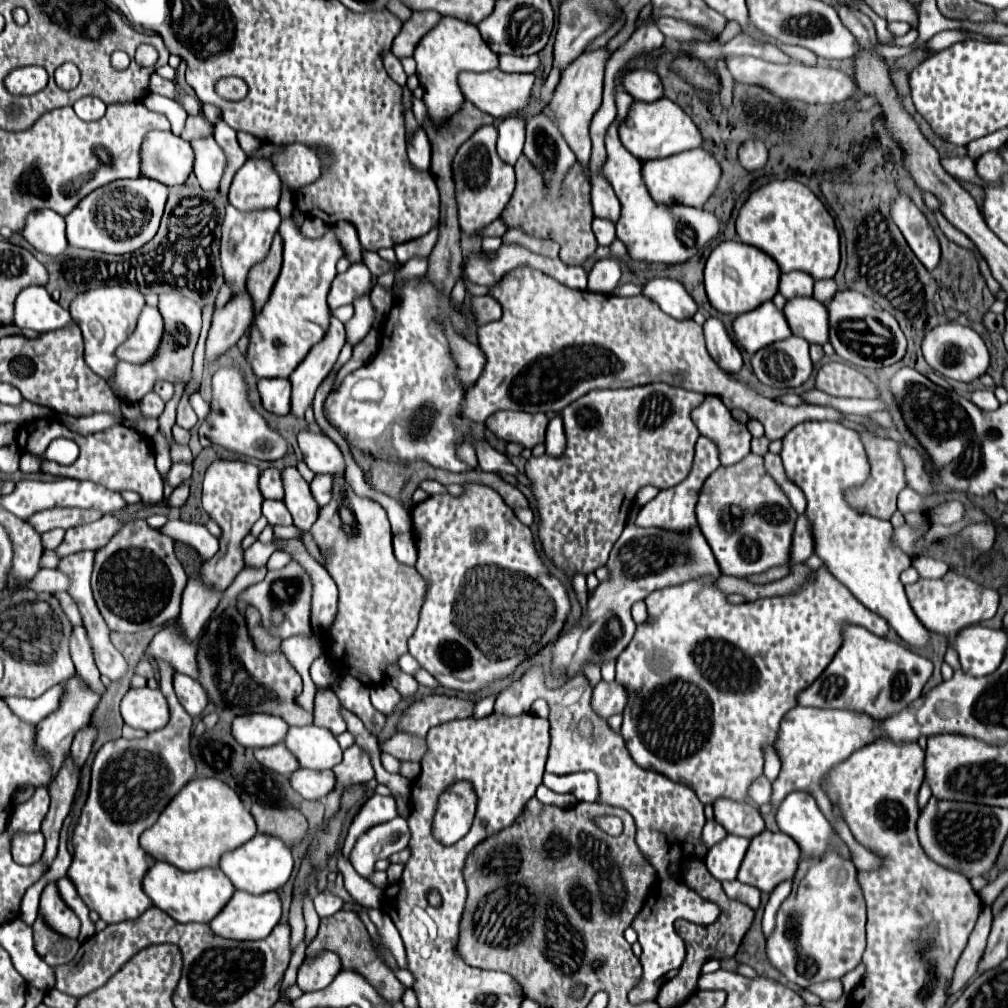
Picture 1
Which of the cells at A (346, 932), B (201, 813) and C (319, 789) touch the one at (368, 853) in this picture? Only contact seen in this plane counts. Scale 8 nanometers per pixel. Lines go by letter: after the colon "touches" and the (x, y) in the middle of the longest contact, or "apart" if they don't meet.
A: apart
B: apart
C: apart

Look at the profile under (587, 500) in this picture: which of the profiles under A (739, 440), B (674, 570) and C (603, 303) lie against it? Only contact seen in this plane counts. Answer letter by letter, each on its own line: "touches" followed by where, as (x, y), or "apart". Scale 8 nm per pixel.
A: touches (693, 421)
B: touches (614, 544)
C: touches (635, 386)

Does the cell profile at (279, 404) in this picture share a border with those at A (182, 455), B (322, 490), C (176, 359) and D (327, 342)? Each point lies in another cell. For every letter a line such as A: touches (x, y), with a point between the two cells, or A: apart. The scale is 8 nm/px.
A: apart
B: apart
C: apart
D: touches (290, 394)

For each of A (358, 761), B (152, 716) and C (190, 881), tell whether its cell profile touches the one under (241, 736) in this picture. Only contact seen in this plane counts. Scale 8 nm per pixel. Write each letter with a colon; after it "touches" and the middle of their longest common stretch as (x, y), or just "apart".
A: apart
B: apart
C: apart

